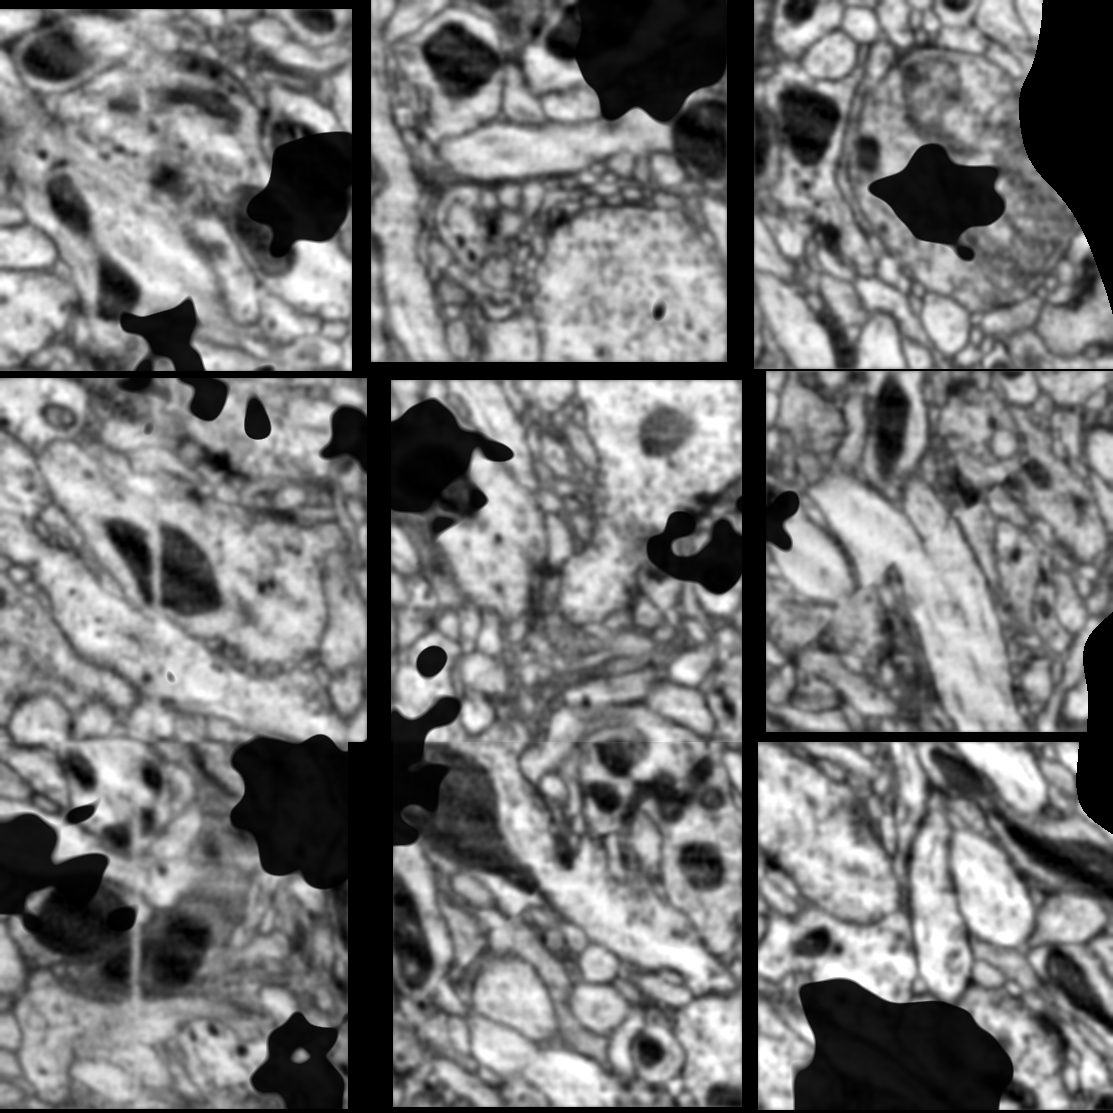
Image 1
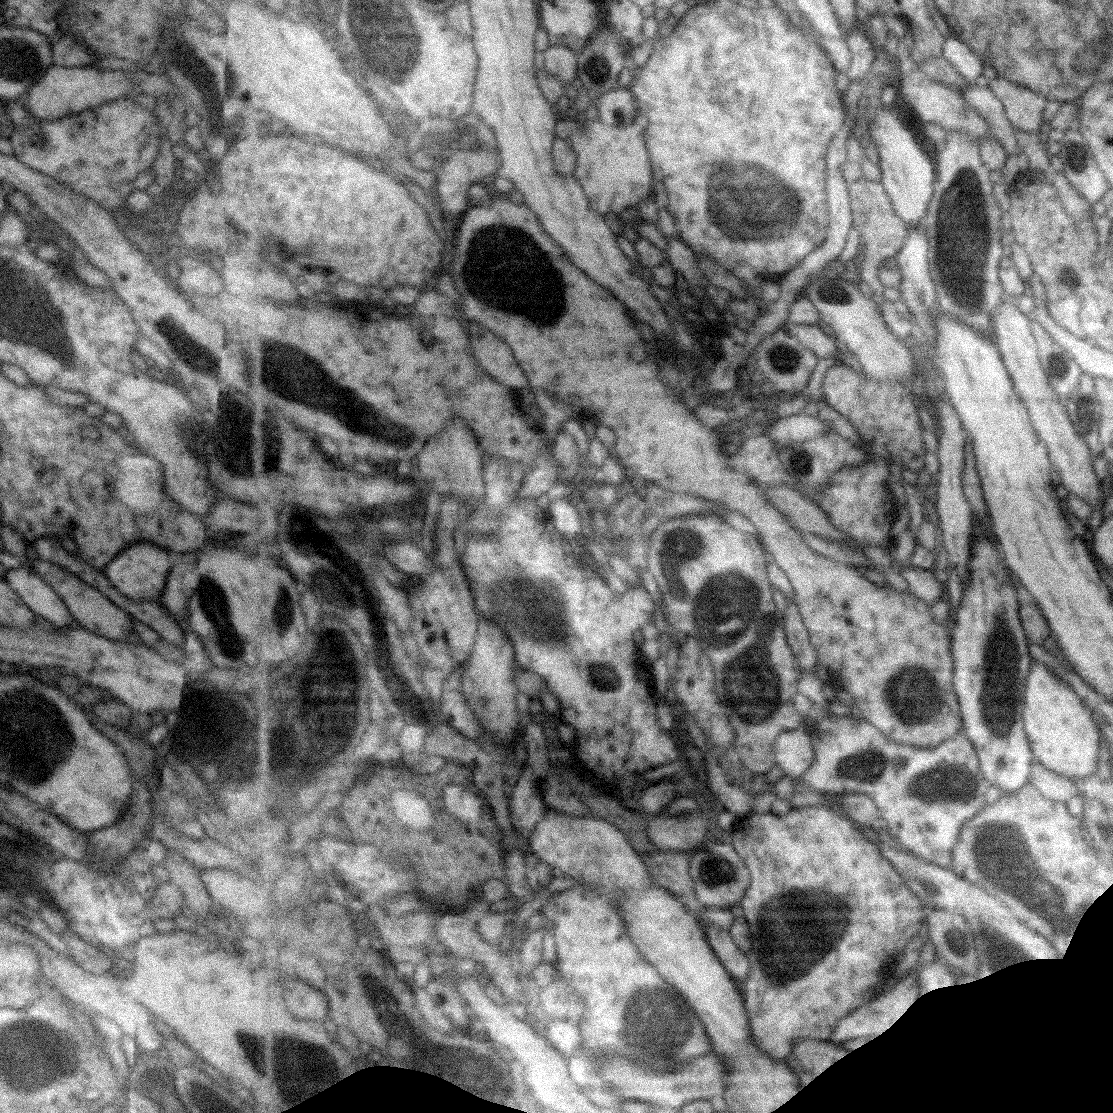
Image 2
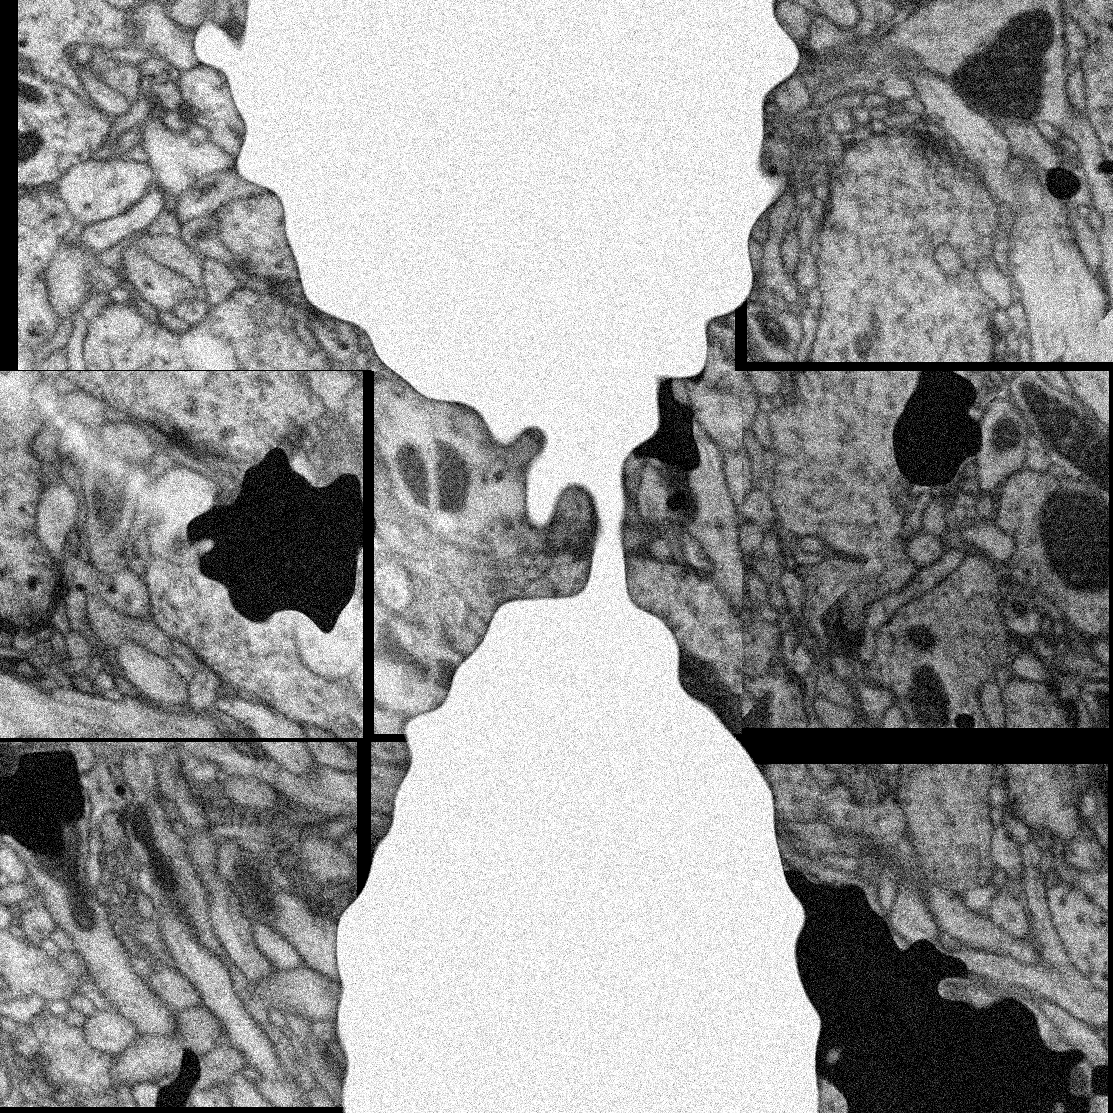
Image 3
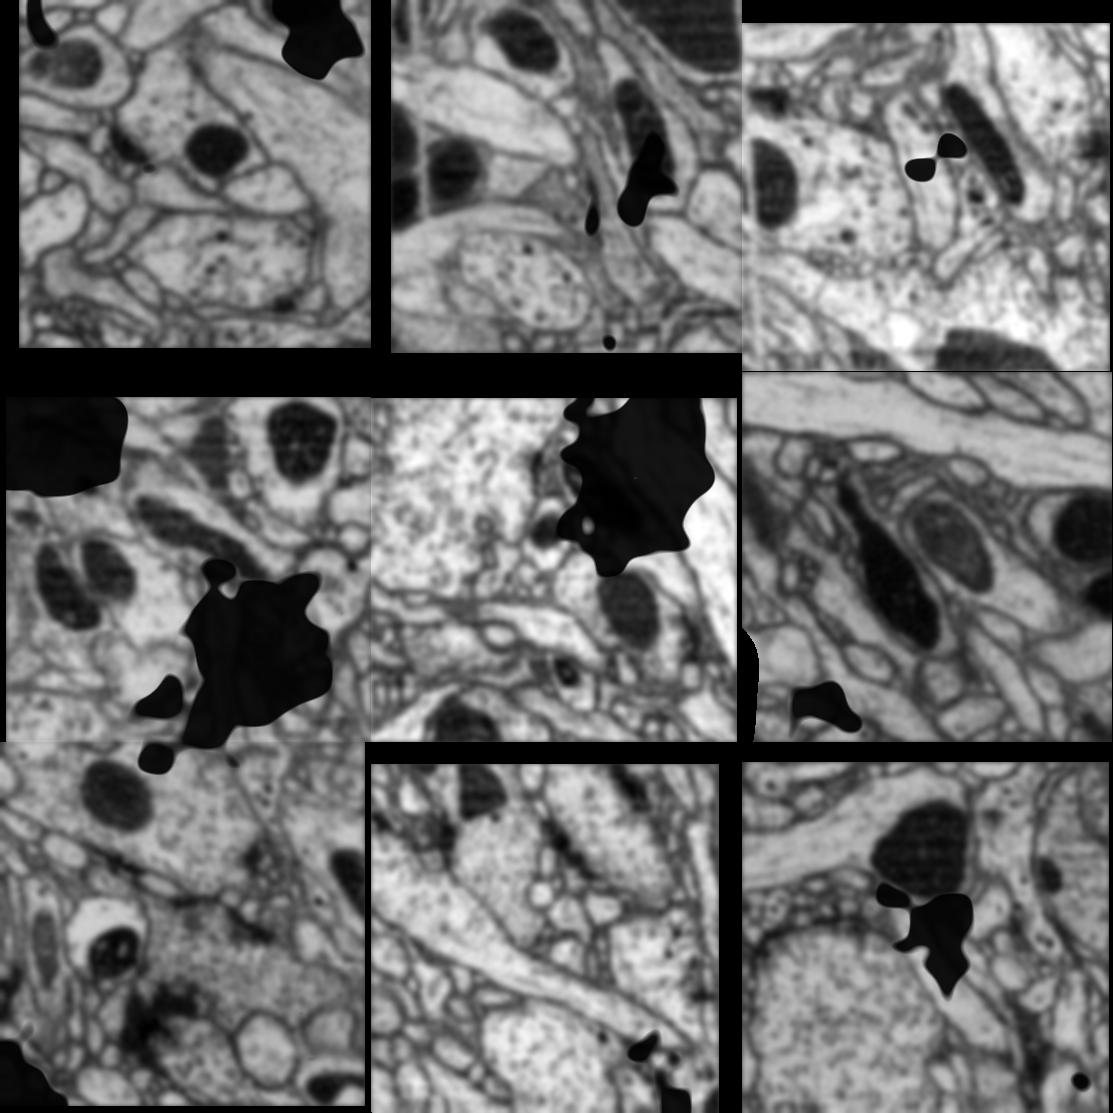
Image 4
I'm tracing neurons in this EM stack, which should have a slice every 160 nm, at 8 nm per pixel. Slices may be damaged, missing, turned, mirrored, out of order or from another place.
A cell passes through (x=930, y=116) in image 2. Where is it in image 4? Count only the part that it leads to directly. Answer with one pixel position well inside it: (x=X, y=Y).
(x=1008, y=971)

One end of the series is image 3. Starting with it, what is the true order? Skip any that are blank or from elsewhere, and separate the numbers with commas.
3, 4, 1, 2

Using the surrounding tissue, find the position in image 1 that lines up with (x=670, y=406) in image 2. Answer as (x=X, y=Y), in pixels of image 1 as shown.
(x=593, y=624)

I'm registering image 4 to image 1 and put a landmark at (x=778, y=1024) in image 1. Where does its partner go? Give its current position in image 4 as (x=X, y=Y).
(x=586, y=1013)

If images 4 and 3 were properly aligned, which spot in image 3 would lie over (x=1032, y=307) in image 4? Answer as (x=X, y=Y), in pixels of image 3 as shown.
(x=709, y=621)

